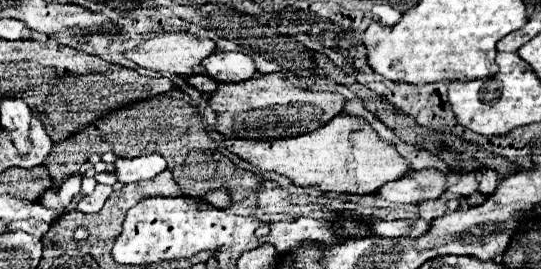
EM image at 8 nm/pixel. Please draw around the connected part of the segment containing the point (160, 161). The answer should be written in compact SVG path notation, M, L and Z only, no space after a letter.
M142 155L134 159L116 159L114 173L122 183L134 183L142 179L152 179L166 169L166 161L160 155Z

